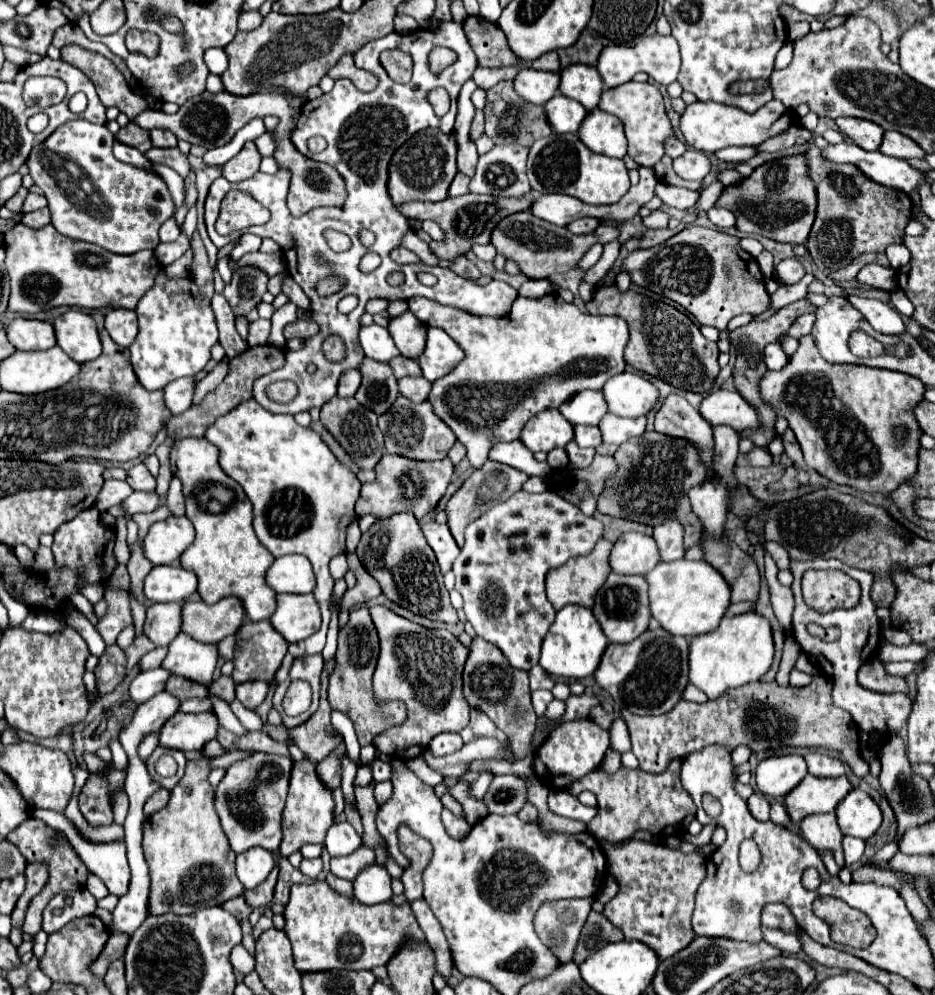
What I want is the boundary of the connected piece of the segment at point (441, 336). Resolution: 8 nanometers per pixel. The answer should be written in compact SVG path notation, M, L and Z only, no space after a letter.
M429 332L425 352L419 356L419 364L423 376L429 382L439 380L439 376L447 376L461 360L465 352L447 332Z

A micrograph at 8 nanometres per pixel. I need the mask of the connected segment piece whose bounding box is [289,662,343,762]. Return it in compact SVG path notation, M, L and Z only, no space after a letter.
M335 662L325 664L323 674L321 674L321 704L319 704L319 710L311 716L311 720L307 720L307 724L301 724L299 728L289 730L293 744L297 744L315 762L325 760L343 742L341 736L331 738L331 736L325 734L325 726L331 722L331 706L327 702L327 682L329 682L329 674L333 672L333 664Z

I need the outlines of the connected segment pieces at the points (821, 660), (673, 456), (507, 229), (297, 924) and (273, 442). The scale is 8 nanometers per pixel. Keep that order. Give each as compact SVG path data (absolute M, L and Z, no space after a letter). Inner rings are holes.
M831 558L831 560L809 560L809 562L791 562L791 572L795 576L795 582L793 582L793 592L795 592L795 640L799 642L801 650L805 654L813 654L813 658L817 658L817 664L821 668L821 672L829 672L833 676L833 702L847 710L853 718L853 722L865 730L867 734L871 732L877 732L877 734L885 734L885 736L893 736L899 732L899 728L907 722L909 714L911 714L911 700L905 696L905 694L877 694L877 692L871 692L867 688L861 688L859 682L857 682L857 670L863 662L867 662L871 658L871 654L879 648L879 632L877 630L877 616L875 616L875 606L869 598L869 588L871 588L871 580L873 576L865 570L857 570L857 568L851 568L847 564L841 564L839 560ZM807 570L841 570L841 572L847 572L851 578L855 578L859 584L861 584L861 600L855 608L851 610L833 610L833 612L827 612L827 614L821 614L821 612L815 612L813 608L809 608L805 602L803 602L803 596L801 596L801 578L803 578L803 572ZM807 624L819 624L823 628L829 628L829 626L837 626L841 630L841 638L837 642L809 642L813 640L807 632Z
M645 432L627 444L621 444L615 452L619 460L619 472L607 480L607 492L599 496L597 510L607 516L617 516L641 524L661 524L665 516L675 516L685 526L685 548L695 546L701 532L701 520L693 514L689 504L689 488L703 482L705 468L685 440L673 440L659 432Z
M517 212L499 222L499 226L495 228L495 232L491 236L491 244L505 258L515 260L527 278L549 278L555 272L569 272L593 244L597 244L597 242L607 244L615 238L619 238L617 226L601 224L595 232L577 236L577 234L571 234L567 228L555 226L551 222L545 222L537 216L533 216L531 212Z
M327 882L293 884L291 898L285 910L285 934L293 944L295 968L305 972L325 970L371 970L385 966L405 942L423 944L425 934L419 928L411 904L395 906L391 900L365 906L357 900L347 900L327 888Z
M255 400L239 404L207 430L205 438L221 450L223 472L239 482L253 502L253 528L261 544L275 556L303 554L311 560L317 578L317 596L323 612L323 626L317 634L303 640L303 644L289 646L293 658L321 654L325 646L325 632L331 620L329 596L333 578L329 574L329 560L345 552L345 536L349 524L357 518L355 502L359 500L357 474L343 466L321 436L311 428L301 428L289 414L271 414Z

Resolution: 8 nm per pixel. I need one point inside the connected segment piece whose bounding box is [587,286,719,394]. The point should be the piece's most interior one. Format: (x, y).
(664, 343)

